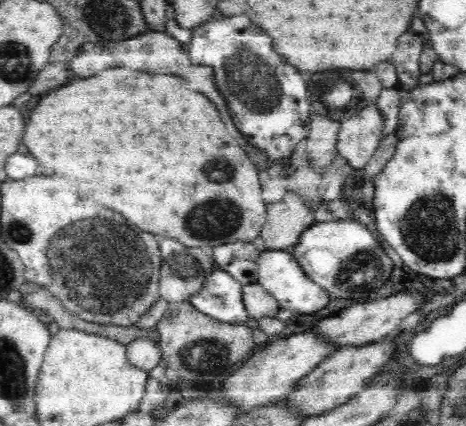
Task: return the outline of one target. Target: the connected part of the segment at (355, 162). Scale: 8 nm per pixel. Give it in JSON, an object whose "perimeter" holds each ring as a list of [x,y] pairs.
{"perimeter":[[[377,105],[362,108],[357,115],[340,122],[336,150],[354,170],[363,168],[373,158],[383,138],[385,119]]]}

